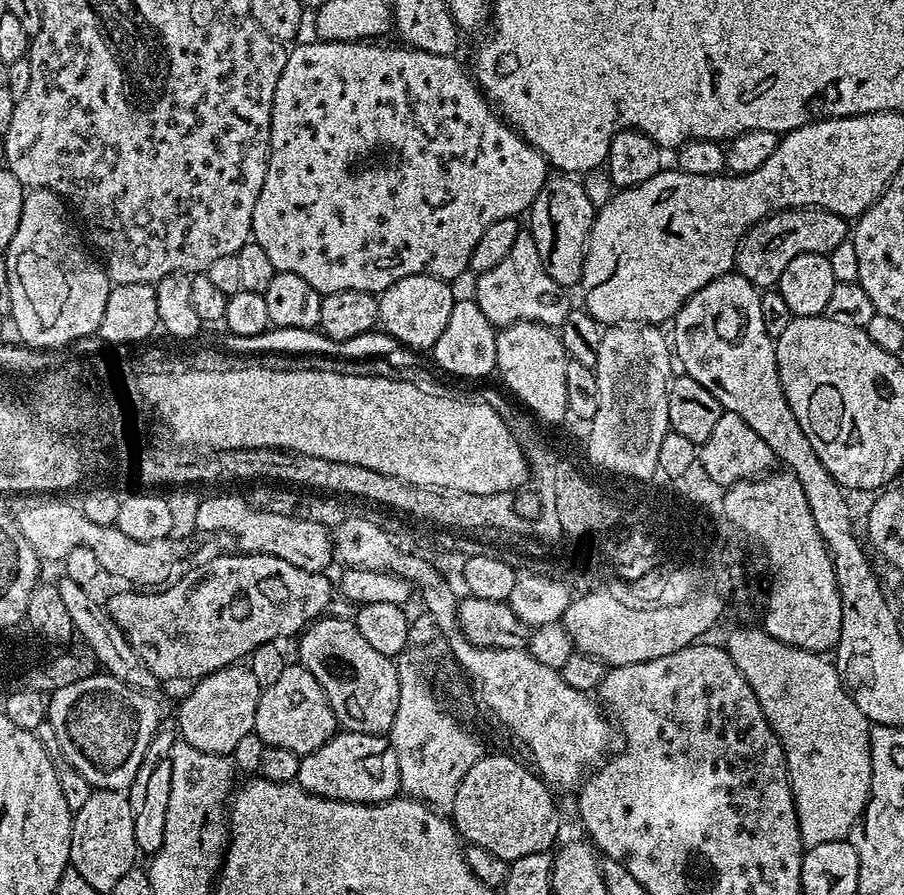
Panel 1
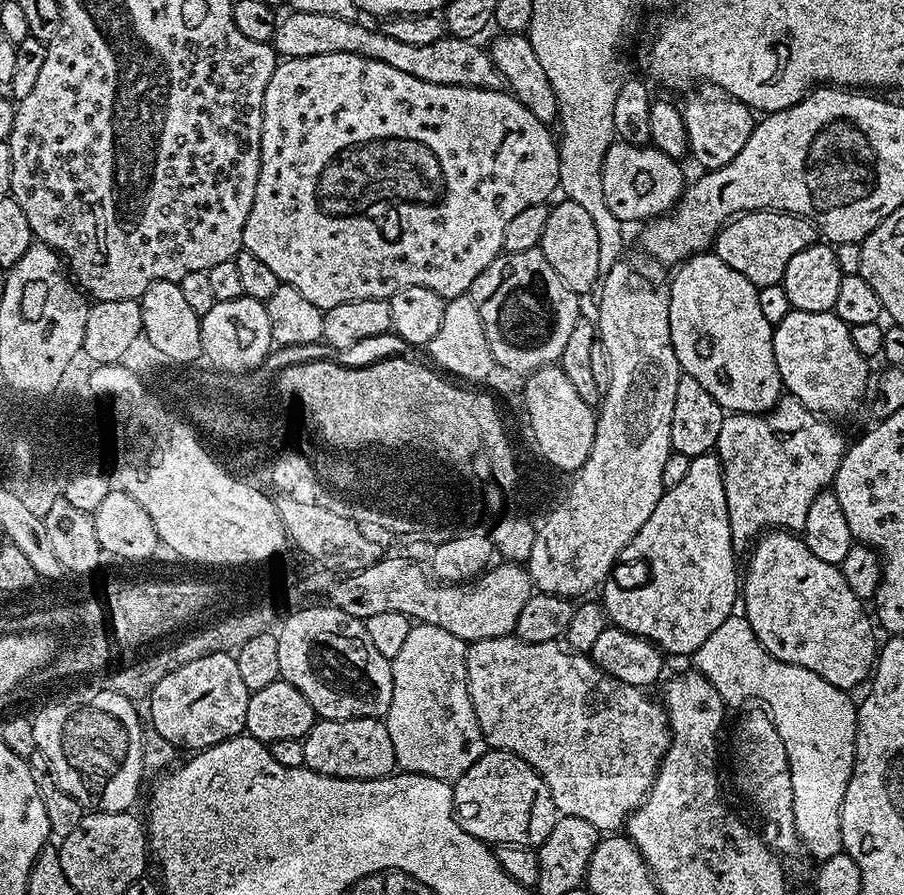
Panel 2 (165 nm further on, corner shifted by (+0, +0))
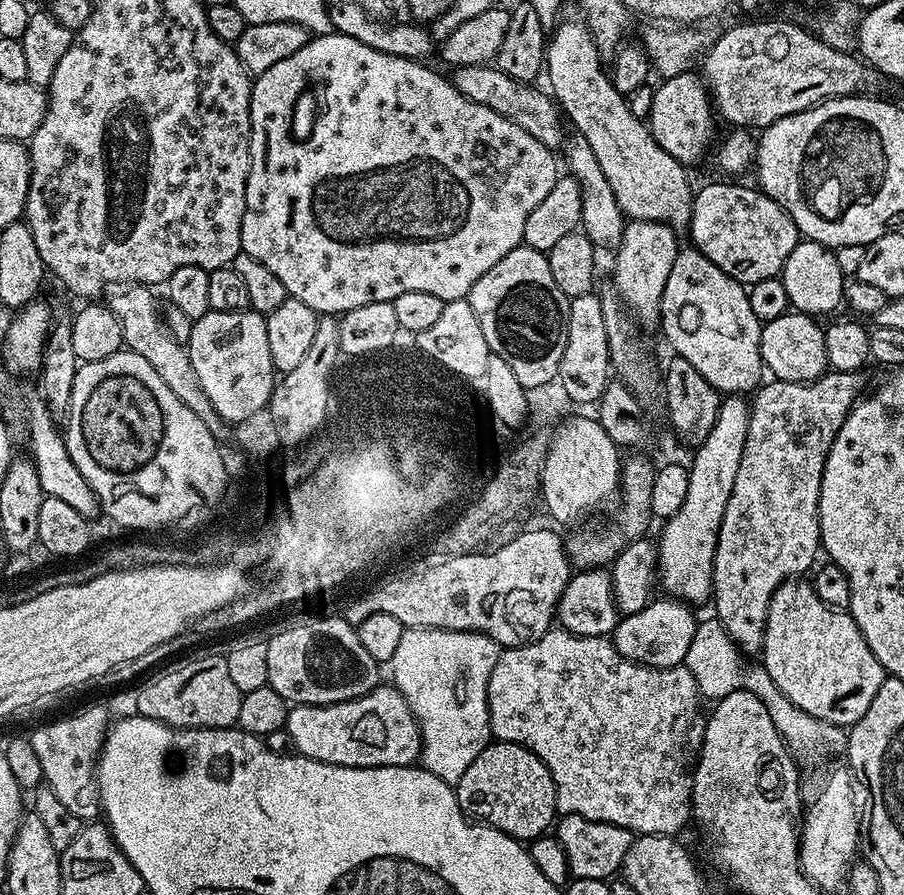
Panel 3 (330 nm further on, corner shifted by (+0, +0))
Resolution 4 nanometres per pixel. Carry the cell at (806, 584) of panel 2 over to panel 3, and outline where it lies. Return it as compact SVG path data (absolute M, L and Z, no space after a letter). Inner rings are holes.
M807 579L787 580L770 598L770 610L766 614L766 630L764 631L764 647L762 649L762 667L770 678L774 678L774 686L782 690L794 706L826 724L851 726L866 714L870 702L874 702L874 694L878 694L878 686L886 678L883 666L874 658L874 650L866 646L866 638L862 630L858 630L858 622L854 622L852 613L843 608L832 608L815 592Z

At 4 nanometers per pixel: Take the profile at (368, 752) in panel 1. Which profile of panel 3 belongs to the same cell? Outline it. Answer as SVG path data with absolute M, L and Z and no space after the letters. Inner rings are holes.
M377 686L364 696L337 704L298 704L289 707L286 727L294 738L296 752L311 760L347 768L406 768L415 765L420 759L420 727L402 693L395 686L384 687Z

